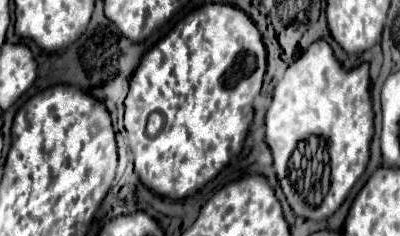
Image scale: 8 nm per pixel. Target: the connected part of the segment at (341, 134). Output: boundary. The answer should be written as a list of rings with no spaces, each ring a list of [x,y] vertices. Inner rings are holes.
[[[316,40],[304,50],[300,58],[296,58],[284,72],[282,80],[278,80],[272,96],[272,104],[266,112],[266,144],[274,156],[274,168],[278,174],[278,182],[284,190],[284,196],[294,210],[296,216],[322,220],[328,218],[348,196],[354,182],[366,170],[370,158],[370,140],[374,134],[374,112],[370,102],[370,76],[368,64],[360,64],[356,68],[342,68],[340,62],[334,58],[332,48],[326,40]],[[308,136],[322,136],[330,142],[330,192],[326,194],[324,188],[302,190],[300,194],[304,202],[320,204],[318,208],[310,208],[310,204],[302,204],[298,190],[292,192],[286,180],[286,162],[296,148],[296,142]],[[324,196],[324,200],[322,200]]]

